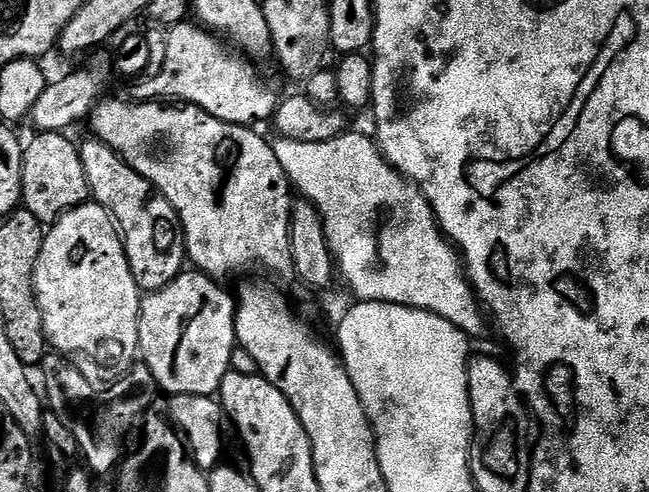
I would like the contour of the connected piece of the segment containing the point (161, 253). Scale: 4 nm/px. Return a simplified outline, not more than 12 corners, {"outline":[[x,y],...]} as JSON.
{"outline":[[79,145],[144,294],[186,268],[179,214],[113,148]]}

